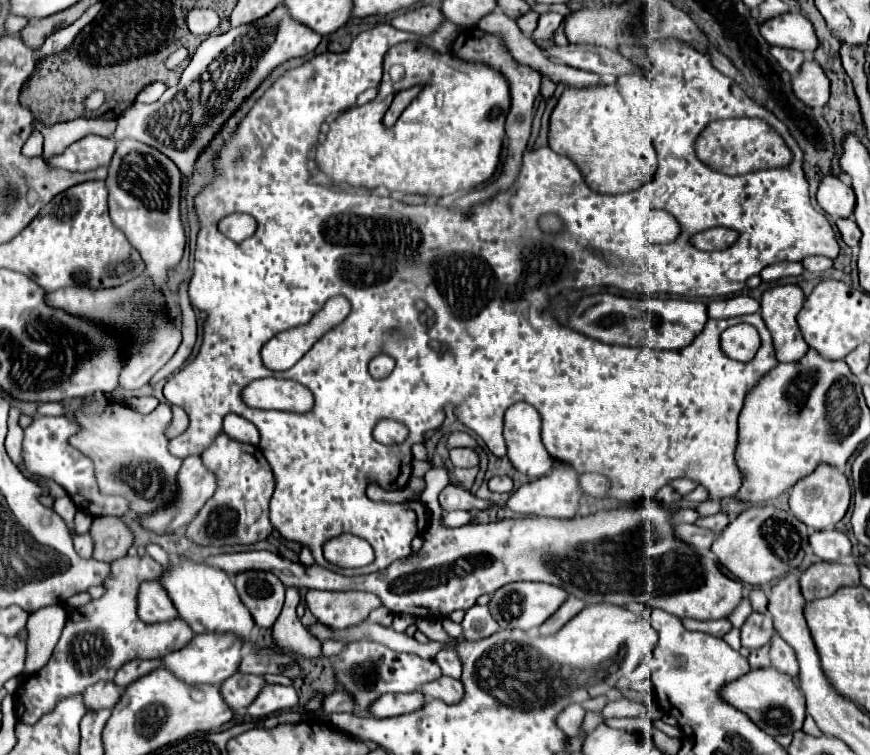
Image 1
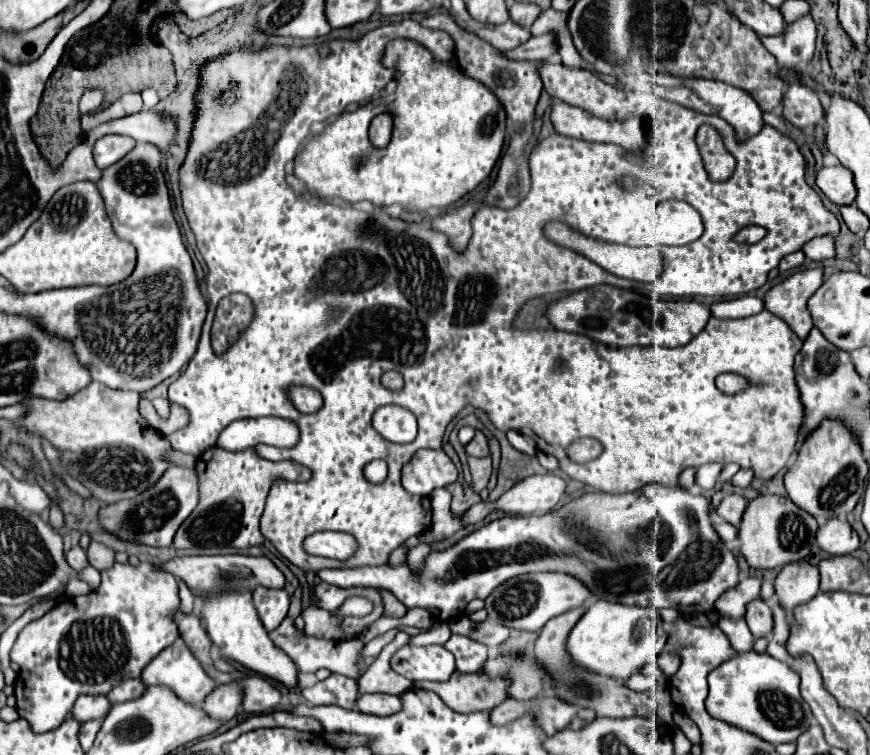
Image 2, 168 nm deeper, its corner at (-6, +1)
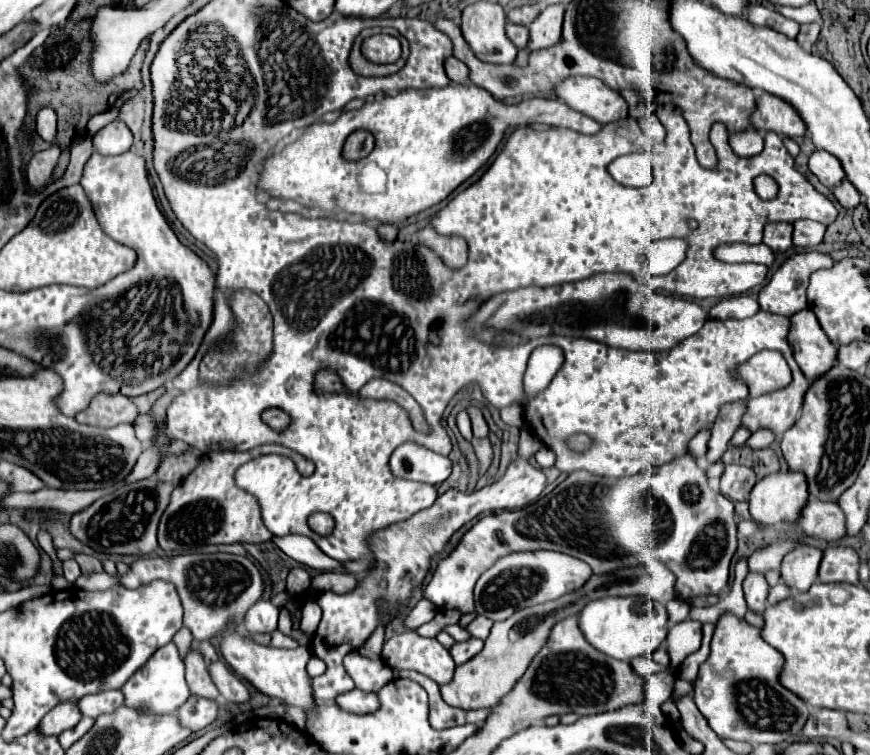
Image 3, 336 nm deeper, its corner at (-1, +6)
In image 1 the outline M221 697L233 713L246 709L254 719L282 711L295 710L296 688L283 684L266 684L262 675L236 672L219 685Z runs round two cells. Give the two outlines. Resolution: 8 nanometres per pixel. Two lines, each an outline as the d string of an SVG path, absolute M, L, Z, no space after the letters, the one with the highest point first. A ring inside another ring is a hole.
M236 672L219 685L221 697L233 713L246 709L266 686L262 675Z
M266 684L247 707L247 715L254 719L268 717L282 711L295 710L298 703L296 688L283 684Z

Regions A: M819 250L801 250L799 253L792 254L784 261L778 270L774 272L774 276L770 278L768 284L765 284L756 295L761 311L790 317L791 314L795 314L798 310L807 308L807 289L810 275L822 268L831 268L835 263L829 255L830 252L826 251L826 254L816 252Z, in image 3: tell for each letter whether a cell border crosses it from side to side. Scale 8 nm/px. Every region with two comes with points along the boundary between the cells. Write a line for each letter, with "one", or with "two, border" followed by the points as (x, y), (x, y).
A: one

